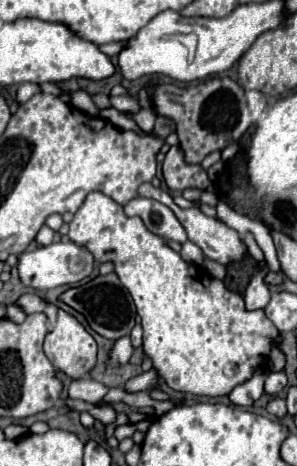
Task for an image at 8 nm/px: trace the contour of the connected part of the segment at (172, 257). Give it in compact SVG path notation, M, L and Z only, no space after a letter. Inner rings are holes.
M90 192L86 196L70 222L68 238L90 250L98 264L114 264L114 274L120 278L124 288L128 288L142 320L144 356L152 360L152 368L160 372L160 380L164 380L172 390L210 398L228 396L236 384L244 384L244 380L252 376L252 368L262 366L270 356L280 332L274 322L268 320L264 310L246 310L242 294L228 290L222 280L208 276L200 266L182 260L182 256L174 252L162 236L148 232L138 216L126 216L124 208L106 194Z

